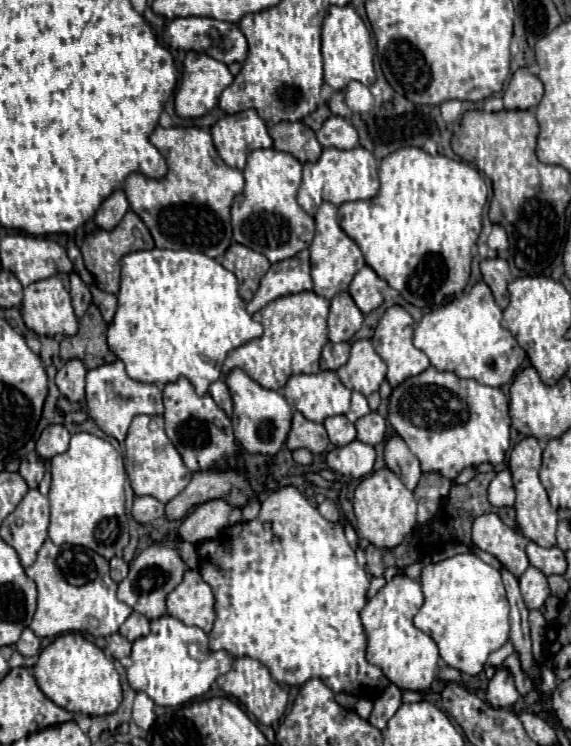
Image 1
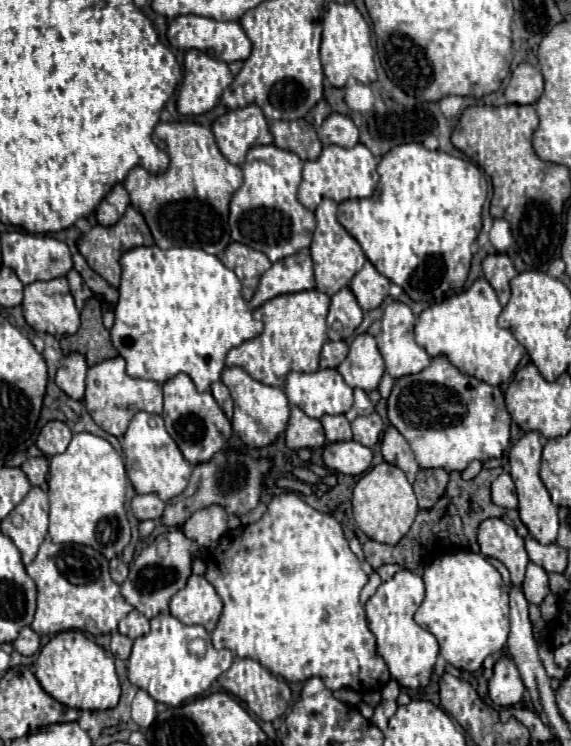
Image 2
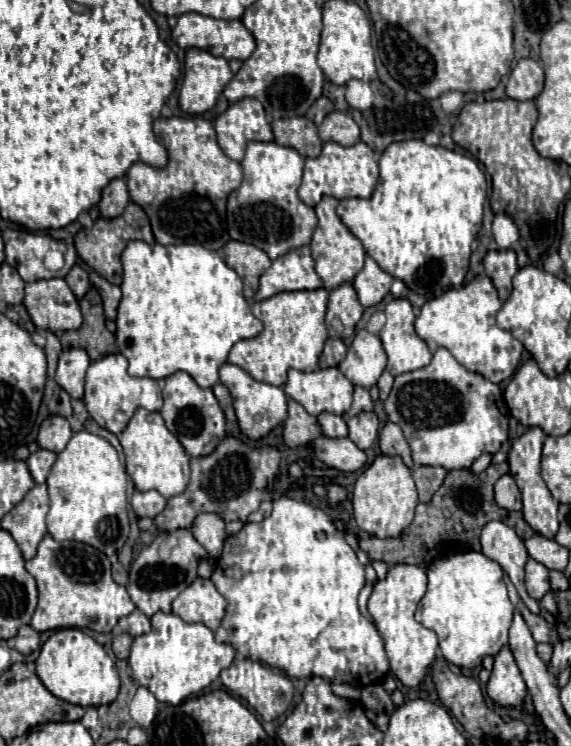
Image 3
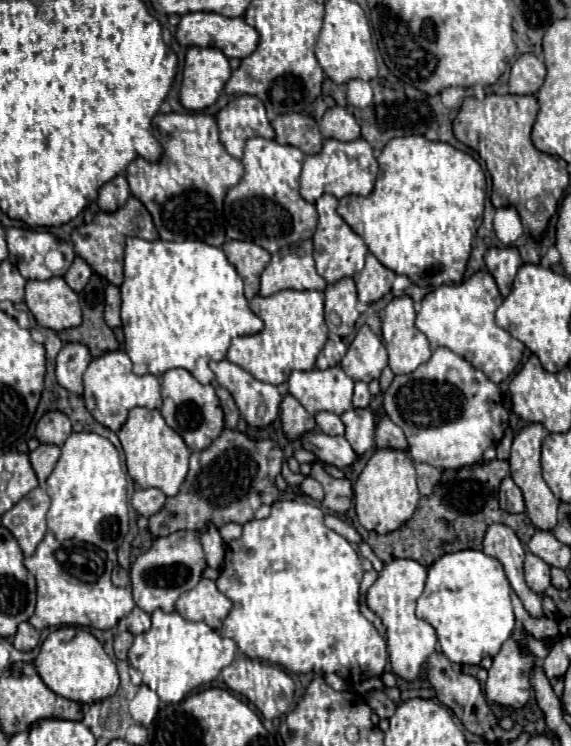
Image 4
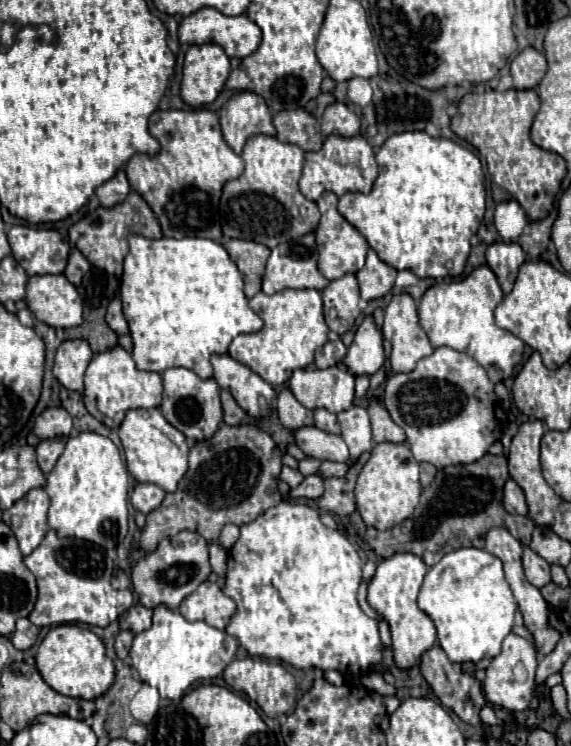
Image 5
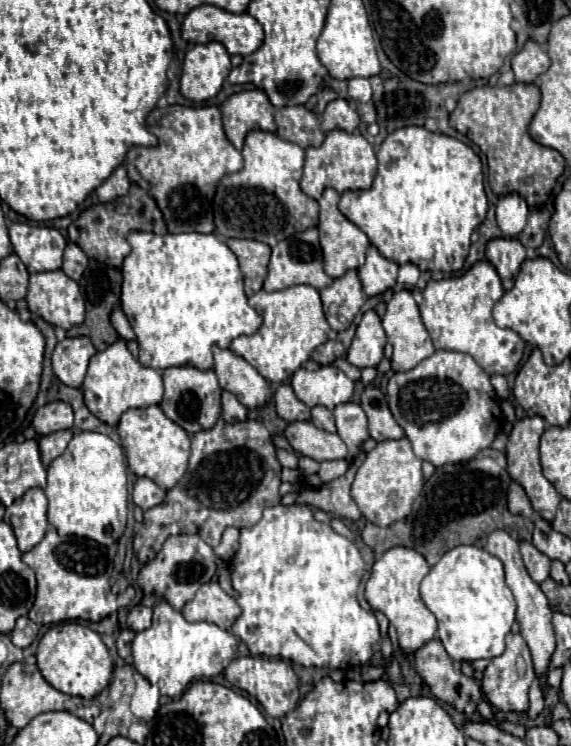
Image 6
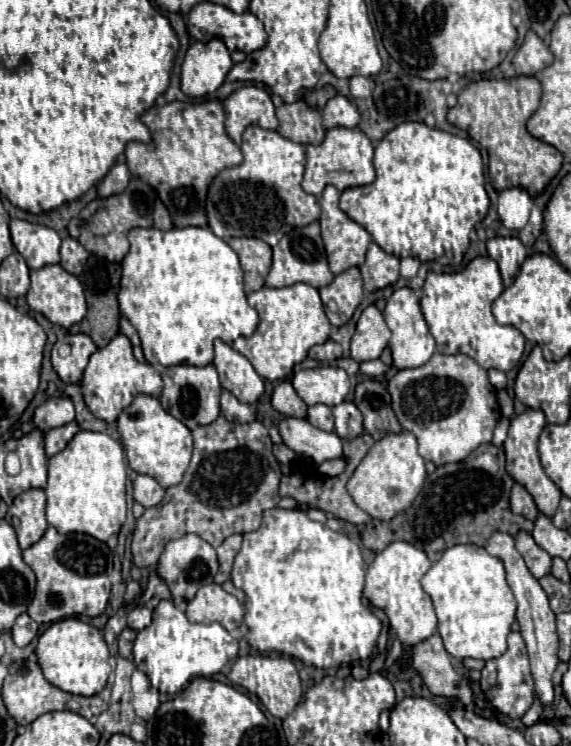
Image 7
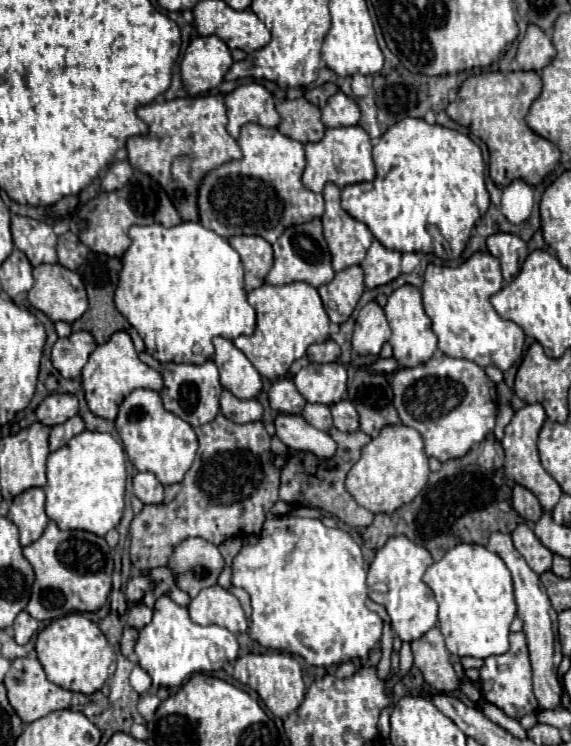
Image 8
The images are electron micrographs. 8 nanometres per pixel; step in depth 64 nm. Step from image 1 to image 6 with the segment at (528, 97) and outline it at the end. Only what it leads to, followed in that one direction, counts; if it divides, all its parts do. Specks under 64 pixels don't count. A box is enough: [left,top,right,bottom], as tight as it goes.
[512,40,550,82]

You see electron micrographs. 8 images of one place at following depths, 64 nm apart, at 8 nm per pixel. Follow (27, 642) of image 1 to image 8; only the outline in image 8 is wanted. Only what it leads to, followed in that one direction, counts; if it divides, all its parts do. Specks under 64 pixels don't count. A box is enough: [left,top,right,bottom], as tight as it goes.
[14,610,38,644]

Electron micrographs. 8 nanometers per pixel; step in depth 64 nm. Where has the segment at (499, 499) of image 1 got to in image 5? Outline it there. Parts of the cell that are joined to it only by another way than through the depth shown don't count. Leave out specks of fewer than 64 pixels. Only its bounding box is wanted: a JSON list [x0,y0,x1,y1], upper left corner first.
[504,480,528,516]

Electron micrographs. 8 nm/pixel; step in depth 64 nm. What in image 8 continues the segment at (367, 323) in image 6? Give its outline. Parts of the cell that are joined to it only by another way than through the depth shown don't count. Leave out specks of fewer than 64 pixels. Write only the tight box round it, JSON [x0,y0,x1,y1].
[352,302,390,354]

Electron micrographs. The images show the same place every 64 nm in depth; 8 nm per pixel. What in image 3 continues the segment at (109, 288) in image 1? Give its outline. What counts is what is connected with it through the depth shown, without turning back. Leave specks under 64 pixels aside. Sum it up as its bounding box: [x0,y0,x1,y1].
[74,202,154,284]

